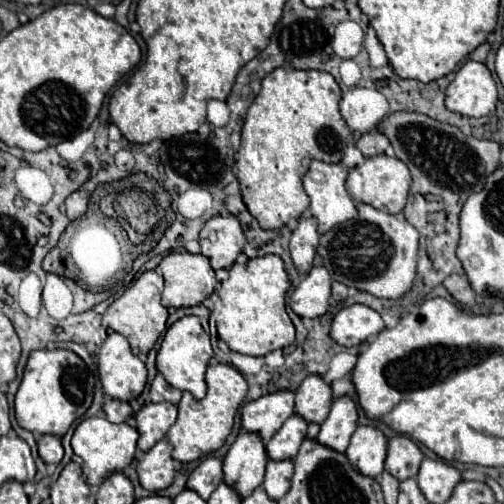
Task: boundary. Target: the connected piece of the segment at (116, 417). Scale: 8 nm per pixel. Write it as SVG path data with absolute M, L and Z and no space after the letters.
M105 398L103 412L105 412L107 420L109 420L109 422L115 422L115 424L125 422L125 420L133 414L133 410L131 410L131 406L129 406L127 402L115 400L115 398Z

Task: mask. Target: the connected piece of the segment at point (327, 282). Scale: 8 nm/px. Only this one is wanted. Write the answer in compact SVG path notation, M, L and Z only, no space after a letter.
M313 266L289 296L289 306L297 316L317 318L329 308L331 278L323 266Z

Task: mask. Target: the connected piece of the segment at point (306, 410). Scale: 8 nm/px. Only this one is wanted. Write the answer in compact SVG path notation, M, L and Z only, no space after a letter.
M309 374L295 392L295 412L307 422L323 422L331 410L333 392L331 384L321 374Z

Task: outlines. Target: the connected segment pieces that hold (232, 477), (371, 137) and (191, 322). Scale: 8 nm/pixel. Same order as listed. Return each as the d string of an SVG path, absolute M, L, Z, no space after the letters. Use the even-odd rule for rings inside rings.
M241 432L231 444L227 456L223 458L225 482L235 486L241 498L249 496L257 486L263 484L265 466L267 466L265 442L255 432Z
M379 130L367 132L359 138L357 148L363 152L363 156L375 156L375 154L393 154L391 142L387 140L385 134L381 134Z
M183 316L163 336L161 348L159 348L156 356L157 370L165 376L165 380L173 388L187 390L197 400L201 400L205 396L205 390L207 390L205 370L207 370L211 354L213 354L213 350L211 350L211 344L209 344L209 334L205 334L205 330L201 328L199 318L197 316Z

